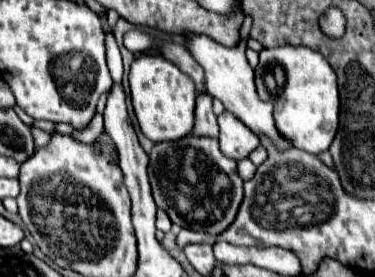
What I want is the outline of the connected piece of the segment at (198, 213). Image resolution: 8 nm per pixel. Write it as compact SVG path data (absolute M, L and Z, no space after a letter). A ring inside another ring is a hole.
M187 135L177 141L157 143L149 155L149 181L157 207L165 209L169 219L179 227L191 227L207 233L225 231L233 223L243 201L243 181L239 179L235 167L237 161L223 155L219 149L219 139L213 137ZM193 169L199 169L201 175L195 185ZM193 223L197 223L197 227L193 227Z

